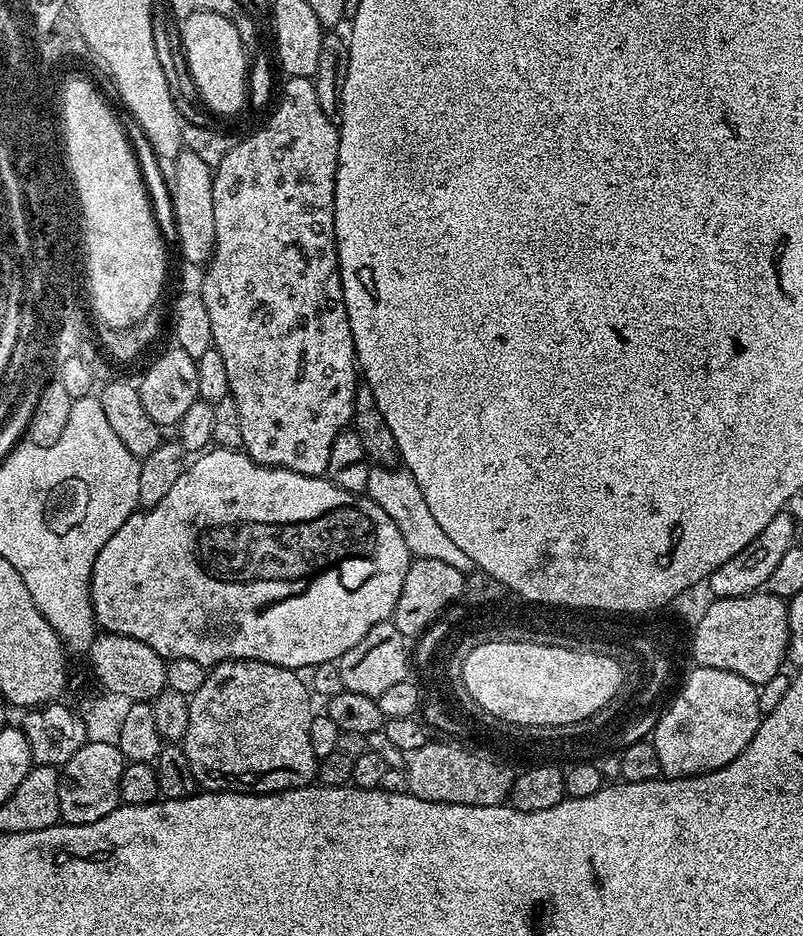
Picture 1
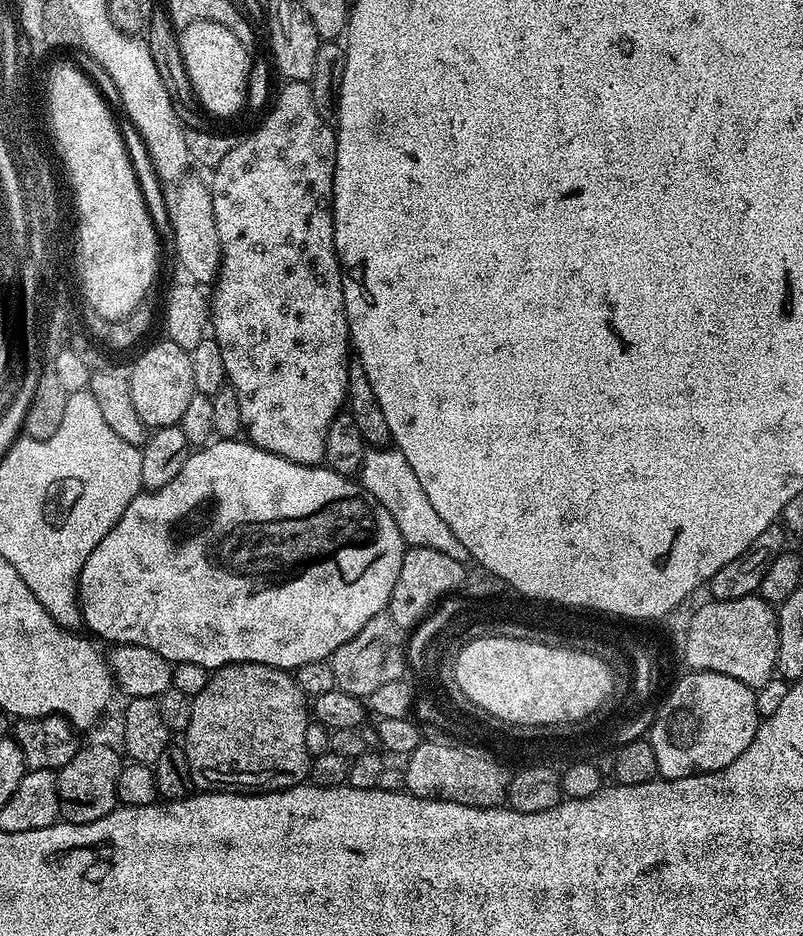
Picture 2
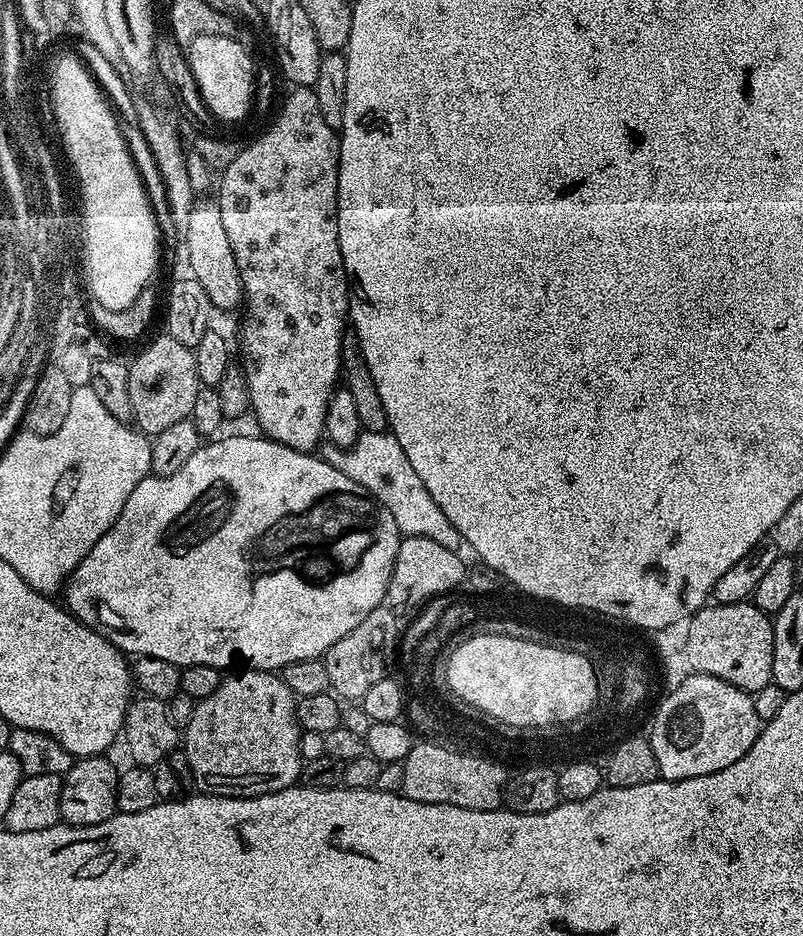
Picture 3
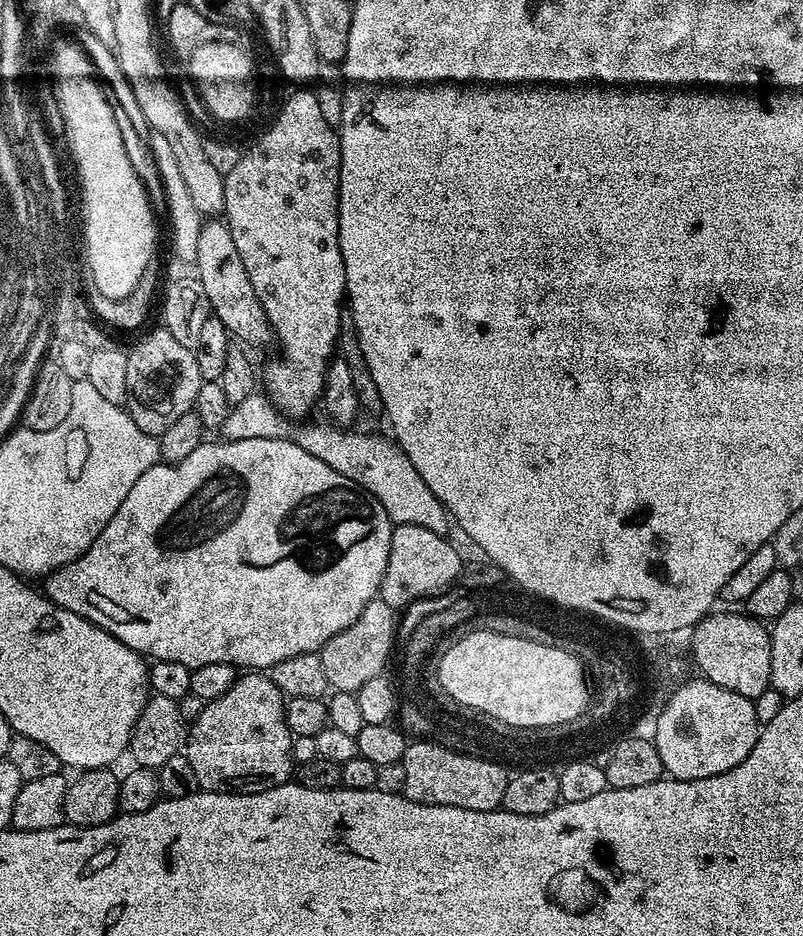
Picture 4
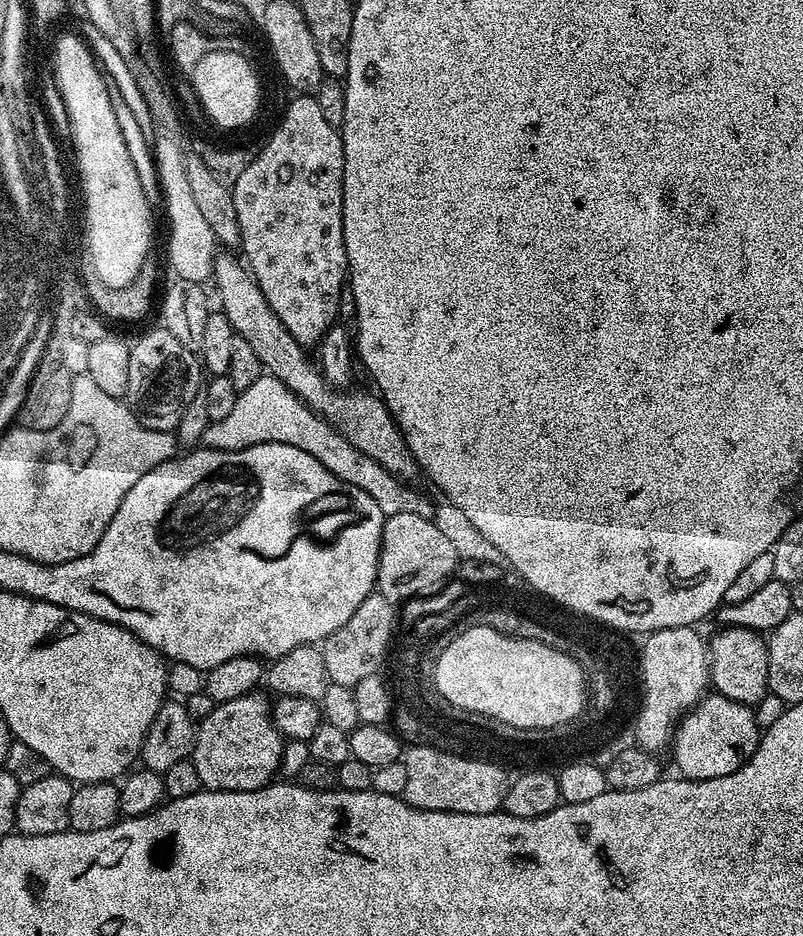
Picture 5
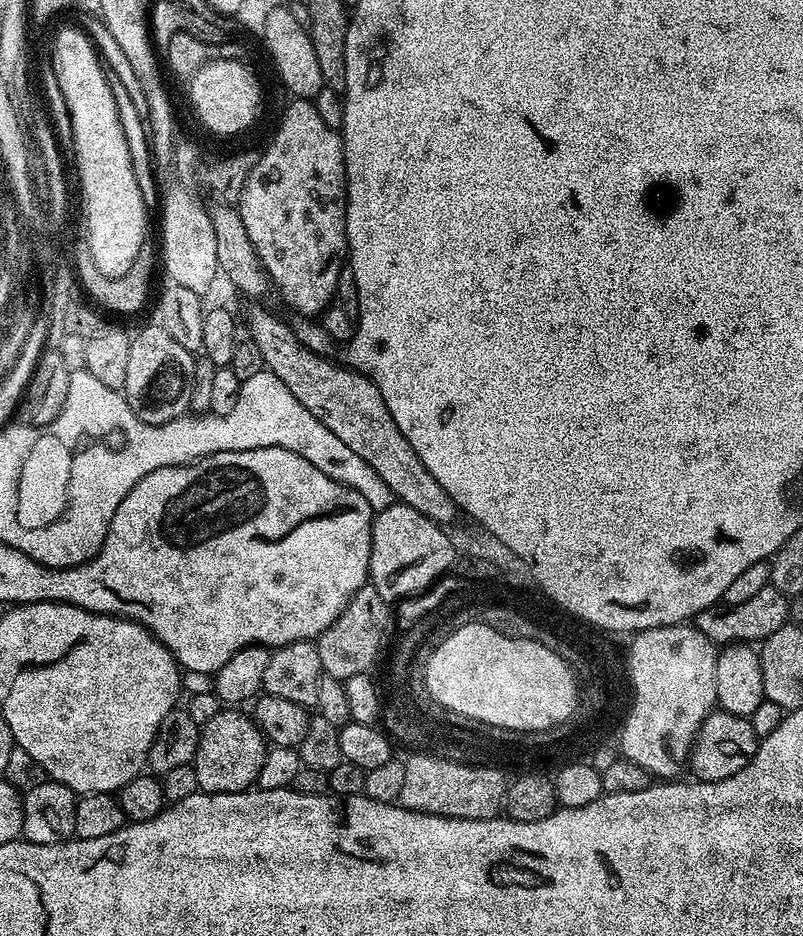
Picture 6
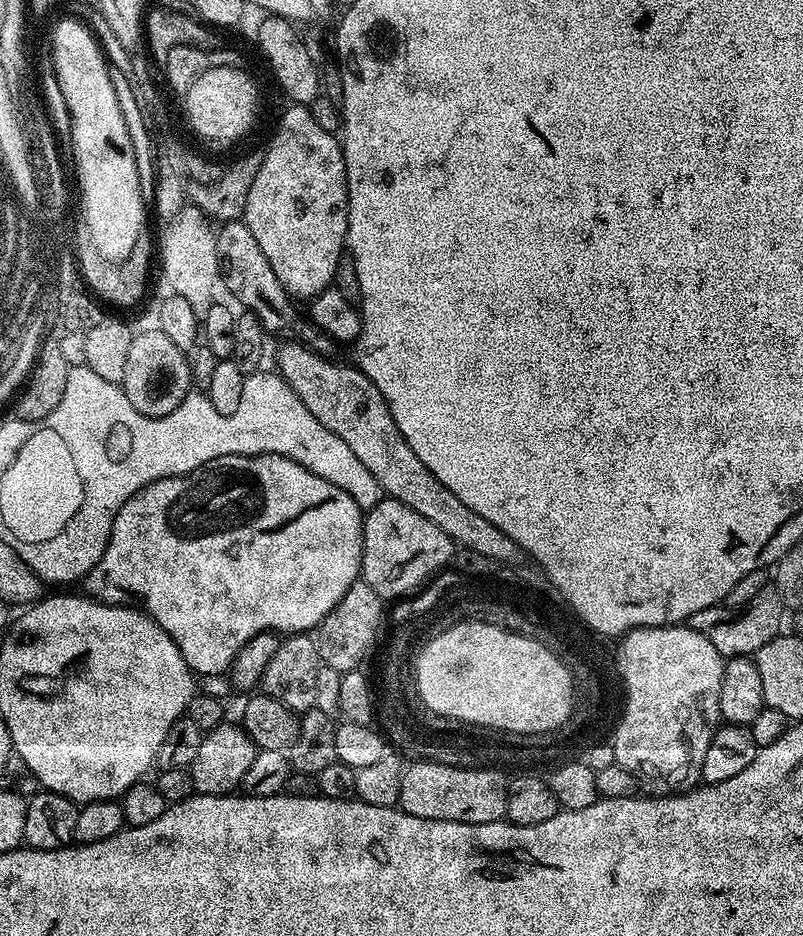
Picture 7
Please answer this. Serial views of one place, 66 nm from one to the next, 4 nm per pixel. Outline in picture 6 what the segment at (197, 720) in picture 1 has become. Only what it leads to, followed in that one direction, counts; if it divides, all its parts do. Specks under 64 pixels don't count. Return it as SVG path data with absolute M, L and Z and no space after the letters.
M222 710L200 729L194 767L201 792L246 792L262 770L266 741L251 715L244 710Z

